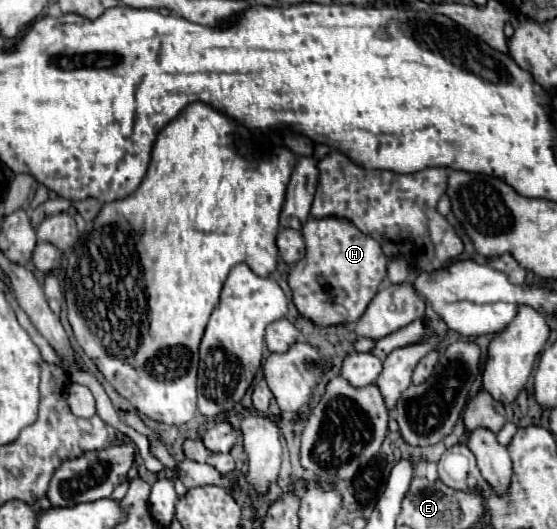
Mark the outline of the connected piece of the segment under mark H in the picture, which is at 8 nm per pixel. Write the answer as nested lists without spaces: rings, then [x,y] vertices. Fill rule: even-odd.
[[[310,218],[302,226],[302,236],[308,254],[288,274],[294,306],[306,320],[322,328],[358,322],[388,272],[388,258],[380,244],[372,236],[362,234],[350,222],[338,218]],[[338,286],[342,296],[336,294]]]

